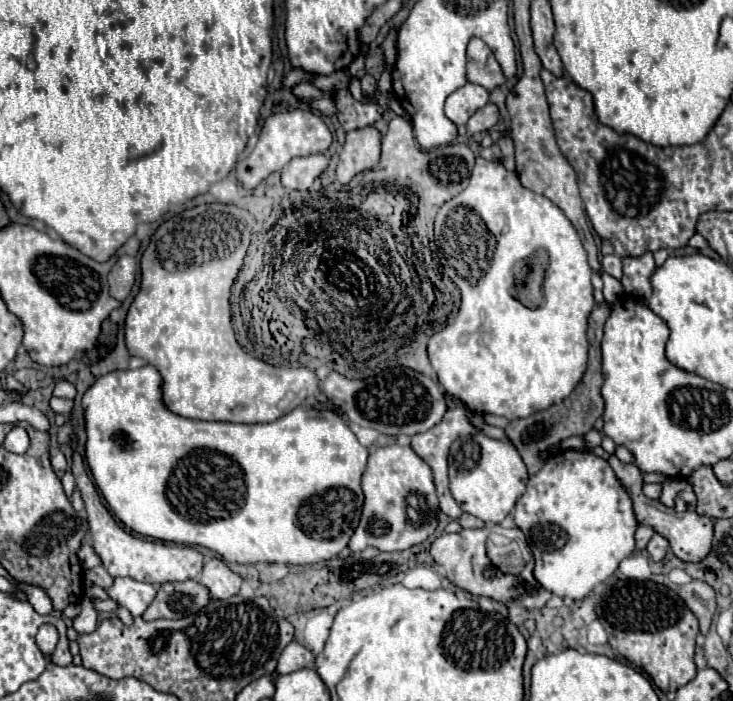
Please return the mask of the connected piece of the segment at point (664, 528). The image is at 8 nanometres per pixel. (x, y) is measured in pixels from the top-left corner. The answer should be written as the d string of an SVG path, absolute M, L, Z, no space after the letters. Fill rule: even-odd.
M610 456L608 458L616 478L622 482L622 486L626 488L626 492L630 494L632 498L632 506L634 506L634 516L638 520L638 524L646 524L650 528L654 528L660 536L664 536L672 548L672 552L684 560L684 562L700 562L702 558L706 558L706 554L710 552L710 542L712 542L712 534L714 534L714 528L712 528L712 520L706 518L706 516L700 516L696 512L684 512L684 514L678 514L674 508L666 508L664 504L660 504L658 500L650 500L644 496L642 492L642 472L634 466L634 464L624 464L620 462L616 456Z

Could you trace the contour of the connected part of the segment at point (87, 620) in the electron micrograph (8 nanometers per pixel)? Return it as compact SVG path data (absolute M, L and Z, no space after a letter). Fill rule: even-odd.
M82 598L80 606L82 606L82 612L74 618L74 624L72 624L72 626L74 626L74 630L76 630L78 634L90 634L90 632L96 630L98 614L96 614L90 598Z

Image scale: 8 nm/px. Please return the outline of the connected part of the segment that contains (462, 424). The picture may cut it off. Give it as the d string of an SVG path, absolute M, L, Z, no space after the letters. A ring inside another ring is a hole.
M464 406L450 408L450 410L444 414L444 418L442 418L442 422L440 422L438 426L426 430L424 434L414 434L414 436L412 436L412 448L414 448L414 452L416 452L416 454L432 468L432 472L434 472L434 484L436 484L436 492L438 492L438 500L440 500L440 510L442 510L446 516L450 516L450 518L460 518L460 516L462 516L462 508L456 504L456 500L452 498L452 494L450 490L448 490L448 464L446 464L446 458L448 458L450 444L452 444L456 438L460 438L460 436L464 436L464 434L474 434L474 432L476 432L476 428L472 426L468 414L470 414L470 412L468 412Z

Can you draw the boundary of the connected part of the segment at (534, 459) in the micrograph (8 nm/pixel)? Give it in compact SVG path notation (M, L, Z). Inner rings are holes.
M602 302L600 306L594 306L588 318L588 342L590 342L590 350L588 350L588 368L580 380L580 384L574 388L574 392L560 404L560 406L550 406L548 410L540 410L532 416L514 420L508 424L506 434L510 438L510 442L520 450L520 456L528 468L528 474L534 476L544 460L540 458L542 450L548 450L554 444L560 444L562 440L576 436L576 434L584 434L588 430L592 430L594 422L602 416L604 410L604 402L602 402L602 394L600 394L600 386L602 386L602 372L600 372L600 362L602 362L602 354L600 354L600 342L602 342L602 328L606 318L610 316L610 306L606 302ZM558 410L568 410L566 416L562 416Z

